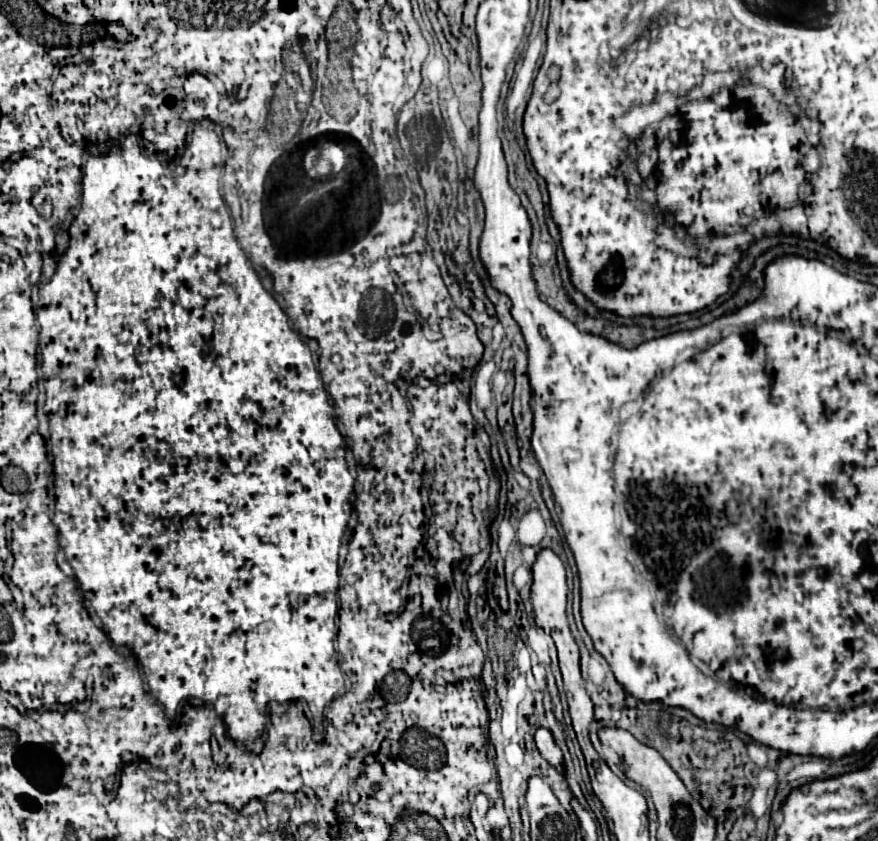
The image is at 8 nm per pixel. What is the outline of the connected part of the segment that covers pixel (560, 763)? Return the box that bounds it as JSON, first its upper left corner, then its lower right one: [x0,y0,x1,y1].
[534,728,566,774]

